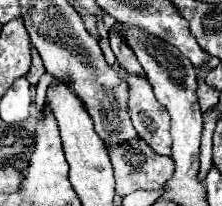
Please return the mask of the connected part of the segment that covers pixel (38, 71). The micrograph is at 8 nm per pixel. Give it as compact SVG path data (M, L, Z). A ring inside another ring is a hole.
M32 49L32 67L30 67L30 71L28 71L28 81L32 83L32 85L36 85L38 83L38 79L44 75L46 71L44 71L44 65L42 65L42 59L40 59L40 55L38 55L38 51L36 49Z

